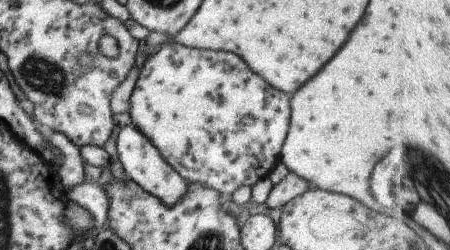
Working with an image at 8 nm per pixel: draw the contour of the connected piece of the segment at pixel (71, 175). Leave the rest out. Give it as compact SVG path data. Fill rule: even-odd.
M57 131L50 135L49 142L54 150L60 152L64 157L56 171L62 188L82 183L83 159L79 155L79 147L73 144L64 134Z

